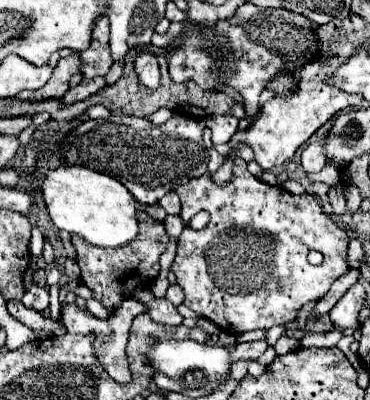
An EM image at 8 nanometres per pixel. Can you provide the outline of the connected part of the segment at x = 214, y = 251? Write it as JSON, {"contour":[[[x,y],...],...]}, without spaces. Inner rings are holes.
{"contour":[[[240,157],[234,159],[234,179],[228,185],[216,185],[206,173],[180,185],[176,193],[182,199],[180,217],[184,221],[184,231],[178,239],[178,253],[172,271],[178,277],[178,285],[184,289],[184,305],[198,317],[216,323],[226,333],[238,335],[294,321],[302,305],[312,299],[322,299],[334,279],[344,275],[348,269],[348,235],[320,209],[318,201],[312,195],[292,195],[278,185],[268,185],[256,179]],[[198,211],[208,211],[210,221],[204,229],[194,231],[190,219]],[[312,249],[318,249],[324,255],[320,265],[308,263],[308,253]]]}

